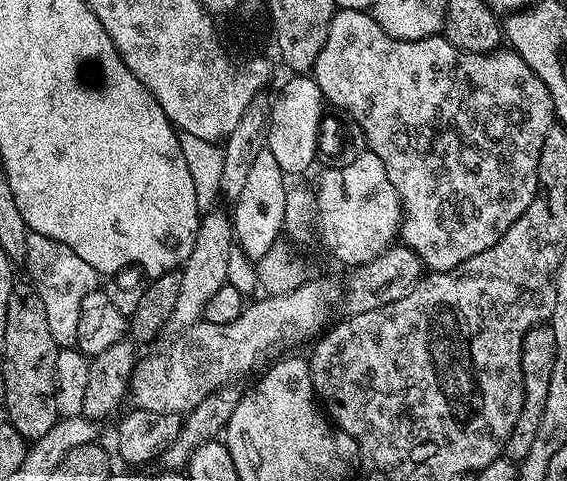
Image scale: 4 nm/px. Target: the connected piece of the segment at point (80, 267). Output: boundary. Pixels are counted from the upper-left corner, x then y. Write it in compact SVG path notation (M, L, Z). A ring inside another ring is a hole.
M33 232L28 233L24 269L30 273L29 281L38 291L40 300L44 300L44 316L48 316L48 332L52 332L52 340L56 340L59 348L77 347L76 328L80 328L80 304L84 304L84 296L88 296L88 292L99 289L98 270L92 268L88 260L76 256L68 244L60 244L60 240Z

